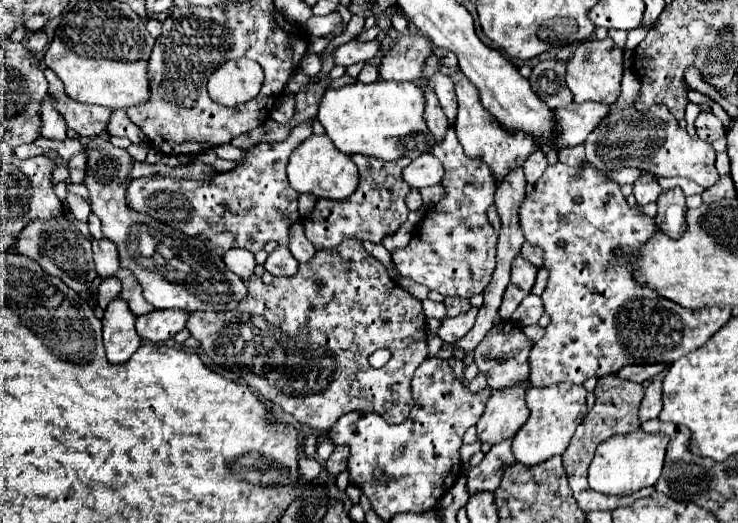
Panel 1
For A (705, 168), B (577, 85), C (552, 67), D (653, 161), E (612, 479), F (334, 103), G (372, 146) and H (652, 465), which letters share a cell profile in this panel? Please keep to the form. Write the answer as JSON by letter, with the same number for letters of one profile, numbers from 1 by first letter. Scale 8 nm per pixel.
{"A":1,"B":2,"C":3,"D":1,"E":4,"F":5,"G":5,"H":4}

